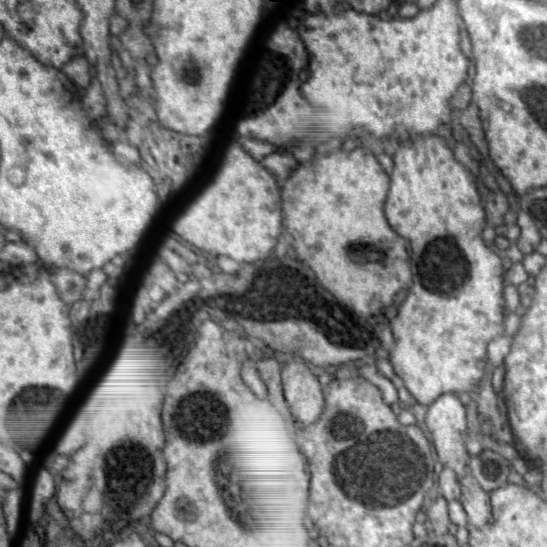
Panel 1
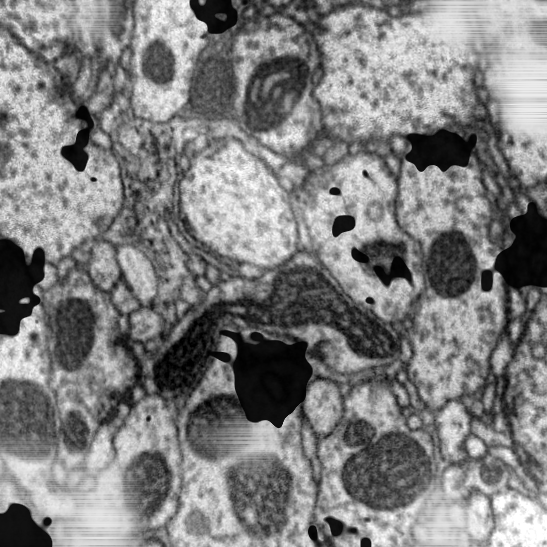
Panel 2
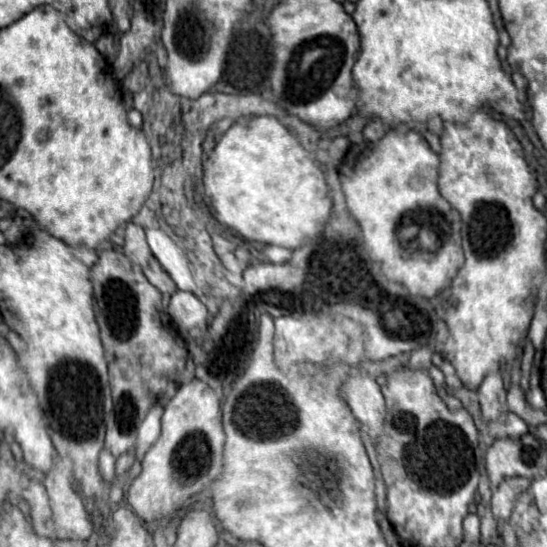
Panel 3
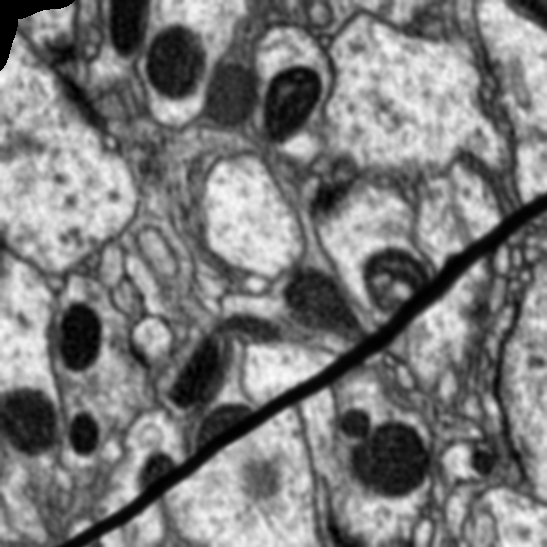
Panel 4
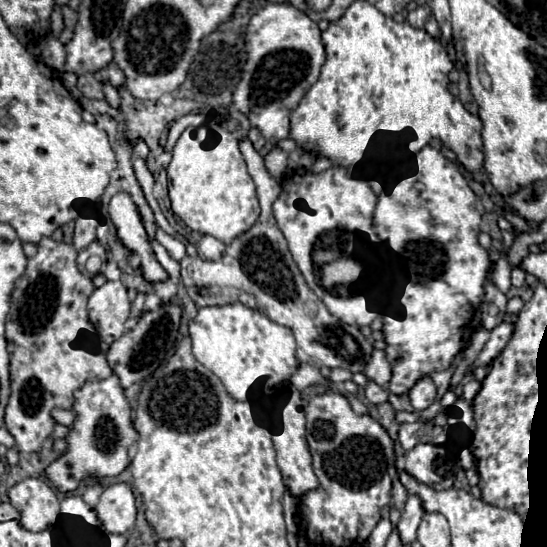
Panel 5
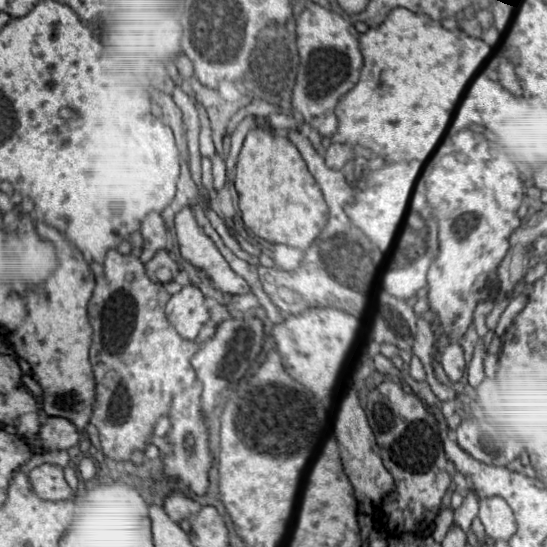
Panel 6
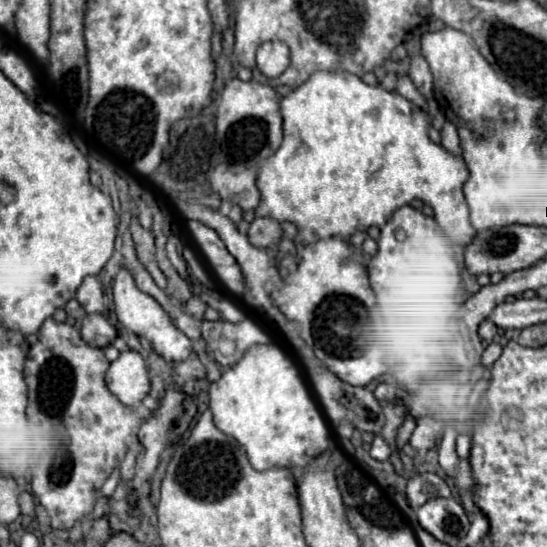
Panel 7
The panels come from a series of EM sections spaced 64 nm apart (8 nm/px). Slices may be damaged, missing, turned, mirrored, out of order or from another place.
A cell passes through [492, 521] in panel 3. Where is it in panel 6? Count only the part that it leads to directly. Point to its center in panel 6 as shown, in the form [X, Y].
[454, 545]

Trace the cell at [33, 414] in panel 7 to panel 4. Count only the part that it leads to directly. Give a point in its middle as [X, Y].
[104, 384]

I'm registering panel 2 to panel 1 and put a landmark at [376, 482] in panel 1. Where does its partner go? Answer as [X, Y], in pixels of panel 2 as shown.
[380, 485]

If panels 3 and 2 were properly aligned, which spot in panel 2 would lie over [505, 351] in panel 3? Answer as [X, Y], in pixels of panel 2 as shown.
[467, 379]

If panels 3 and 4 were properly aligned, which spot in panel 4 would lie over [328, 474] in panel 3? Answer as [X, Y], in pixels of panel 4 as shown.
[267, 478]

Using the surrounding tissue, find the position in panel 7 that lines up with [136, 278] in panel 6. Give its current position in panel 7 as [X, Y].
[72, 345]

